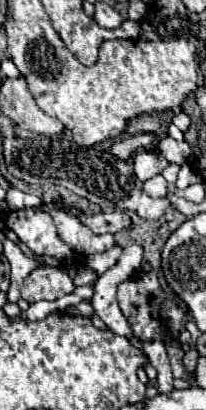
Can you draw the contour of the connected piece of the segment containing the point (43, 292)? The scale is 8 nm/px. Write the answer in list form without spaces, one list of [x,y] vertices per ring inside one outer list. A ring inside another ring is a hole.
[[[38,267],[22,283],[22,299],[28,303],[36,301],[56,301],[66,293],[74,291],[72,279],[58,267]]]

